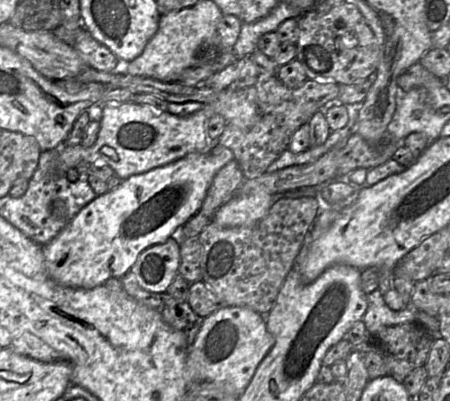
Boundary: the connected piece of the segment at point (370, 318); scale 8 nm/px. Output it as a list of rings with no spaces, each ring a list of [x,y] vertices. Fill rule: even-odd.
[[[377,288],[368,295],[368,308],[362,320],[366,329],[377,330],[384,326],[416,322],[418,313],[419,310],[410,305],[400,311],[390,309],[384,300],[384,295]]]

